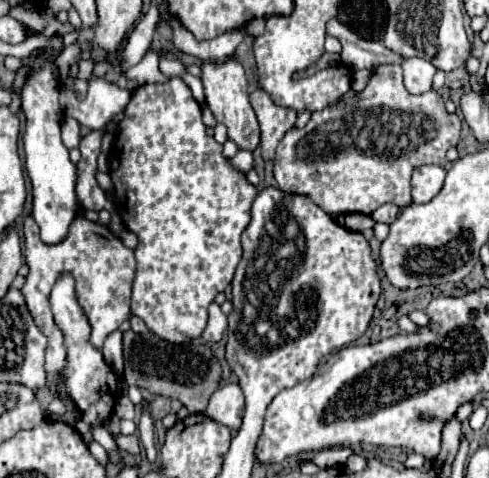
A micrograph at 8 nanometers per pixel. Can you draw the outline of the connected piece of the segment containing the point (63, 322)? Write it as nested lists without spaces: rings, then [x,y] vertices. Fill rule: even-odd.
[[[62,275],[52,293],[50,293],[50,305],[52,305],[52,313],[54,313],[54,321],[56,325],[62,329],[64,337],[66,337],[66,349],[68,349],[68,367],[60,373],[64,377],[64,385],[62,385],[62,393],[68,395],[76,407],[82,413],[82,419],[88,425],[96,425],[96,423],[104,423],[116,403],[116,391],[118,391],[118,383],[116,383],[116,373],[112,371],[112,367],[104,361],[102,351],[94,349],[88,343],[88,335],[90,335],[90,325],[84,317],[82,307],[76,301],[76,293],[74,293],[74,279],[72,275]]]

